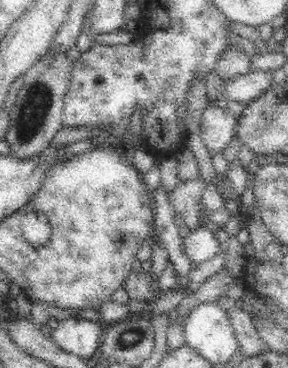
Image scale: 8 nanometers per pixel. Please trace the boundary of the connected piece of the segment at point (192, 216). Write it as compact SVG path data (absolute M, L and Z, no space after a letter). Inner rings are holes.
M202 178L198 180L180 182L168 194L168 202L176 215L182 215L185 225L191 230L197 228L197 210L201 203L206 185Z

